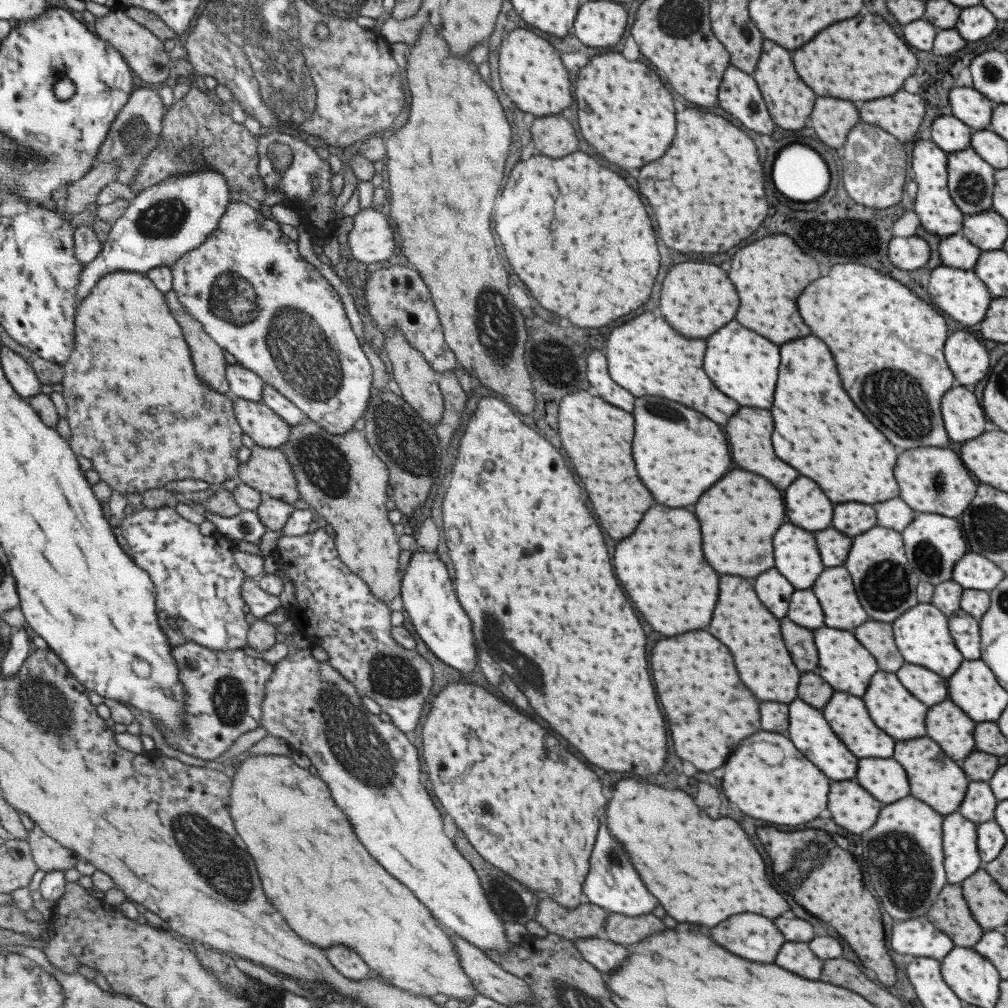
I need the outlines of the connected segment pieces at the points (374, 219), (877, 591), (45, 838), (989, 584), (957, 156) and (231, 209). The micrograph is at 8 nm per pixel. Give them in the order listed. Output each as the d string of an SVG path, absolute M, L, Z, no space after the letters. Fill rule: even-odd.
M371 206L359 211L353 220L348 244L357 260L367 264L384 264L394 258L395 234L387 223L384 209Z
M873 526L871 530L853 538L851 550L845 560L845 568L853 578L855 594L859 598L861 608L873 620L891 622L918 603L915 594L918 578L904 555L901 535L893 530Z
M35 824L30 830L28 841L38 867L46 874L57 869L69 870L77 866L78 857L74 850L51 838L39 825Z
M967 551L955 562L952 568L951 581L962 589L990 591L1003 578L1003 572L991 564L987 558Z
M971 148L946 153L948 193L963 216L992 208L994 171Z
M245 198L242 201L230 202L226 215L219 223L218 230L209 236L206 244L185 254L171 269L174 272L174 291L178 293L178 299L185 305L186 311L190 312L203 324L206 331L210 333L211 338L233 355L240 365L262 376L264 381L295 403L307 417L313 419L329 432L345 434L355 430L355 422L359 418L363 418L365 412L370 408L371 390L373 390L371 388L371 384L373 384L371 362L369 362L367 354L363 352L357 334L353 332L351 320L347 318L347 312L345 312L345 306L343 306L343 300L341 300L341 294L335 290L335 286L311 262L303 259L303 256L299 254L297 241L291 240L281 232L278 221L269 220L262 216L258 205Z

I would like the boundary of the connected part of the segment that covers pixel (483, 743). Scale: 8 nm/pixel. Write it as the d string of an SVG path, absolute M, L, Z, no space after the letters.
M450 682L450 684L451 686L449 684L444 686L433 698L420 734L424 768L441 808L445 810L445 814L449 814L456 828L464 834L469 844L483 858L487 858L489 864L493 864L501 872L507 872L507 876L515 878L519 884L523 884L529 890L535 890L535 895L541 894L549 897L559 903L561 907L568 909L587 902L586 896L582 893L582 882L588 871L587 858L589 858L589 852L591 852L591 846L595 840L599 818L603 816L603 810L605 810L605 798L601 796L597 776L579 758L575 758L571 752L567 752L545 728L541 728L537 722L519 714L515 708L511 708L497 696L489 694L487 690L477 684L465 684L465 682Z

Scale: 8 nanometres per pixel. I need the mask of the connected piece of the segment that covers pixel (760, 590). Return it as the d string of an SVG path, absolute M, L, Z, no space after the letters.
M769 568L765 572L761 572L755 580L753 580L753 590L757 594L757 598L761 600L761 604L775 616L775 618L783 618L787 612L787 604L789 604L789 596L793 592L791 584L787 584L787 580L775 570Z

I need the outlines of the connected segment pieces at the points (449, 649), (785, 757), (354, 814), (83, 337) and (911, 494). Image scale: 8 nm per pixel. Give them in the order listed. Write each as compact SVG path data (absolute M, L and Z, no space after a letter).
M412 549L412 555L405 567L402 579L400 599L406 616L415 629L415 636L424 642L441 662L459 672L478 670L476 664L476 644L469 617L461 608L454 593L445 564L439 560L435 551Z
M755 732L741 740L741 744L729 754L725 766L723 766L723 784L727 786L725 796L729 802L737 806L743 814L759 820L767 820L773 824L783 824L783 826L797 826L803 822L809 822L819 816L821 810L825 810L825 800L827 800L827 786L829 780L809 762L805 760L785 736L771 734L771 732Z
M312 646L289 651L275 665L274 674L266 687L261 727L269 735L283 738L292 752L309 756L323 780L331 784L331 792L335 792L339 808L343 808L343 812L351 816L351 824L355 832L359 832L359 840L367 844L367 850L387 868L387 872L391 872L391 876L403 880L403 884L430 909L439 925L484 953L505 954L511 943L503 933L503 922L491 908L490 901L483 894L479 879L475 872L471 872L467 860L443 834L441 814L433 806L425 786L419 780L417 750L407 742L403 732L372 713L355 684L329 661L317 660L312 653Z
M123 270L104 276L91 291L90 296L81 302L78 312L75 314L77 346L74 348L75 352L72 352L70 359L65 363L64 380L60 385L68 410L65 418L69 422L72 432L70 445L77 455L91 461L93 470L98 473L101 480L109 485L111 490L123 495L134 492L143 494L152 489L165 488L169 482L187 479L198 479L220 485L226 480L239 478L239 468L242 466L237 458L237 452L243 446L243 434L246 432L236 417L231 394L217 392L209 394L209 388L199 382L199 376L197 376L193 360L191 360L191 350L189 350L183 330L181 330L179 322L175 320L169 306L166 293L159 290L150 277L144 273Z
M911 448L897 456L893 476L899 484L901 500L915 512L957 518L975 496L975 482L963 468L955 452L947 448Z

